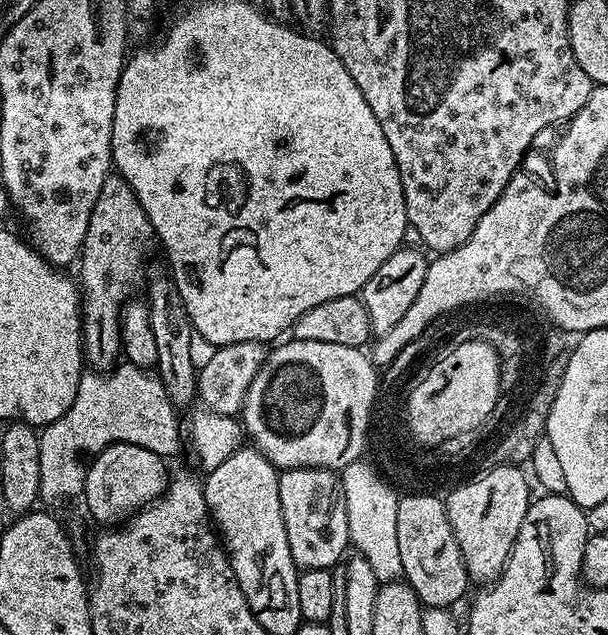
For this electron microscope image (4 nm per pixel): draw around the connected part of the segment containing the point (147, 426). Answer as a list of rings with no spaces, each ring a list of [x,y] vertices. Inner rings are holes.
[[[119,364],[110,372],[85,372],[81,376],[81,380],[77,384],[77,396],[73,400],[73,404],[69,408],[69,412],[65,412],[65,416],[61,416],[56,422],[51,422],[49,425],[42,427],[39,436],[39,447],[41,448],[41,484],[39,485],[40,499],[47,502],[63,502],[66,498],[78,499],[83,493],[83,481],[87,479],[86,461],[79,462],[79,454],[87,454],[86,456],[94,456],[107,446],[112,446],[115,442],[128,442],[129,444],[137,444],[141,448],[149,448],[149,452],[160,456],[168,456],[167,454],[175,454],[179,450],[179,418],[177,415],[177,407],[172,402],[171,397],[167,395],[163,382],[159,379],[158,373],[152,372],[150,369],[141,366],[132,366],[130,364]]]

